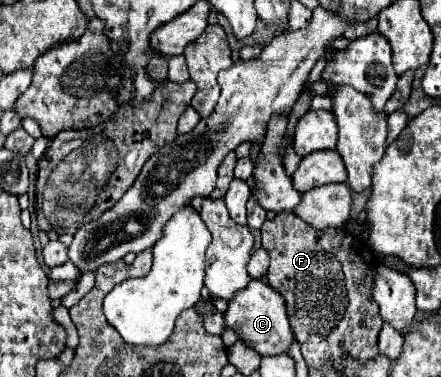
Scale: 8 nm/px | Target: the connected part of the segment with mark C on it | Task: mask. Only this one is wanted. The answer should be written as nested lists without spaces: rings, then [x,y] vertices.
[[[250,279],[248,285],[234,295],[234,299],[228,303],[228,309],[224,311],[224,321],[226,327],[236,331],[240,341],[244,341],[250,349],[254,349],[260,355],[280,355],[288,351],[290,343],[294,341],[286,317],[284,299],[276,289],[272,289],[260,279]]]

